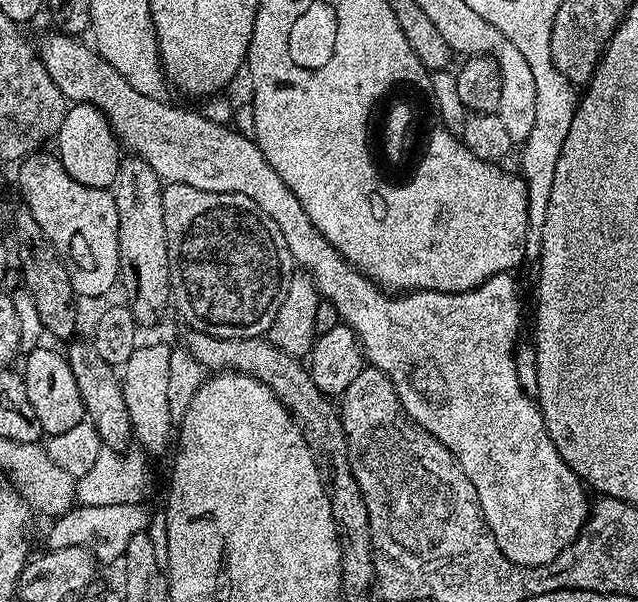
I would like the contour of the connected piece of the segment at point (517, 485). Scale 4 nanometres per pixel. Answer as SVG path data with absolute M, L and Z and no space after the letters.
M55 33L52 39L47 39L43 44L38 44L37 54L43 60L43 67L49 73L49 77L57 85L57 89L61 89L64 99L72 104L91 103L94 107L98 107L107 120L111 123L111 129L115 132L116 140L128 152L140 155L144 161L153 169L153 173L159 175L160 180L164 184L180 183L181 185L193 185L193 189L205 189L212 191L218 195L228 197L242 197L248 204L260 207L258 210L264 216L275 222L275 227L279 230L279 235L283 238L283 243L287 246L287 251L300 263L302 270L309 273L311 279L314 280L315 287L320 296L326 302L336 307L336 313L339 314L340 320L346 326L355 330L355 334L359 336L359 346L363 348L364 360L370 366L375 367L378 371L383 371L391 378L392 385L395 386L397 397L401 401L401 405L407 411L407 416L415 422L420 423L423 428L430 433L437 441L441 441L441 445L445 445L445 449L449 449L449 453L453 453L453 457L459 460L461 469L465 469L465 477L469 477L469 481L473 481L473 489L477 489L477 501L483 510L485 521L489 525L489 529L493 533L493 537L497 541L497 545L501 549L501 553L509 561L513 561L517 565L525 565L526 567L536 567L537 565L545 565L549 561L553 561L553 557L557 557L557 553L561 553L567 546L579 536L584 525L589 518L589 499L587 503L588 492L585 490L584 484L579 476L574 475L569 469L569 465L561 457L561 453L557 453L557 449L553 445L553 441L549 437L549 433L545 429L545 421L543 415L539 412L536 400L523 392L522 385L518 380L517 369L515 368L515 352L517 344L520 342L519 337L519 287L515 284L515 275L510 271L502 271L499 275L489 277L479 287L474 287L468 291L454 291L453 293L445 293L444 291L408 291L406 293L388 293L383 288L371 282L362 275L357 268L351 266L344 259L343 254L337 249L333 249L333 245L329 245L329 241L325 241L325 237L319 230L315 228L313 223L309 221L309 217L305 213L303 206L297 197L289 189L289 185L285 185L285 181L281 181L281 177L277 177L277 173L269 165L269 161L265 161L265 157L261 153L259 144L254 138L238 135L235 131L230 131L230 126L216 123L215 120L209 119L202 114L197 115L193 111L182 111L179 107L170 107L169 104L163 103L162 98L154 99L148 95L137 93L137 89L133 89L133 85L129 85L129 81L125 81L125 77L121 77L121 73L117 73L117 69L113 69L113 65L106 63L102 54L98 50L90 51L78 38L72 37L64 33Z

